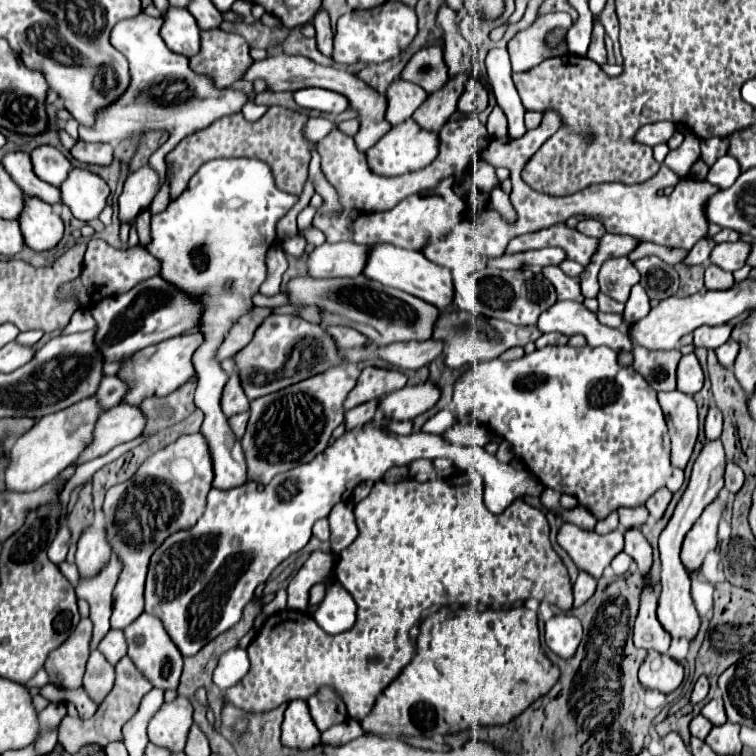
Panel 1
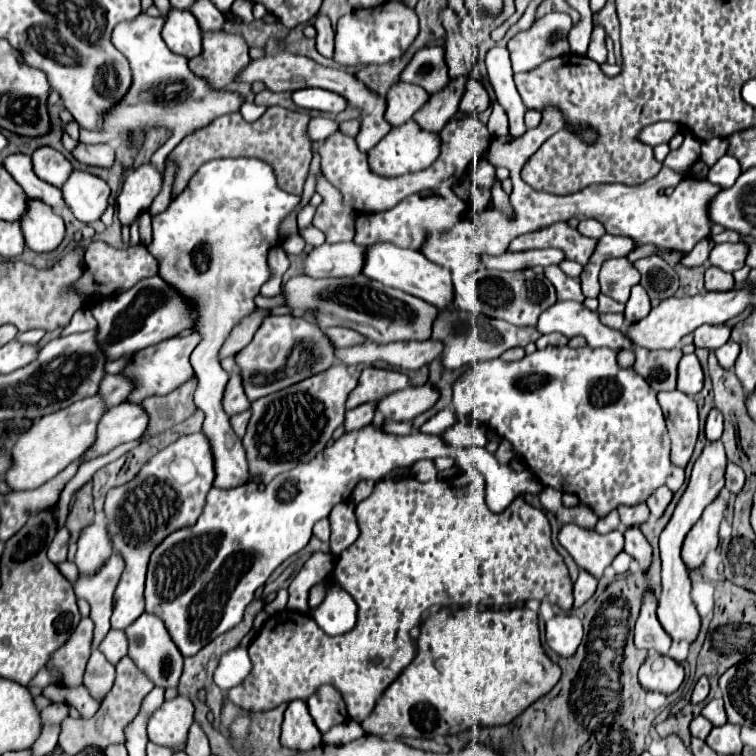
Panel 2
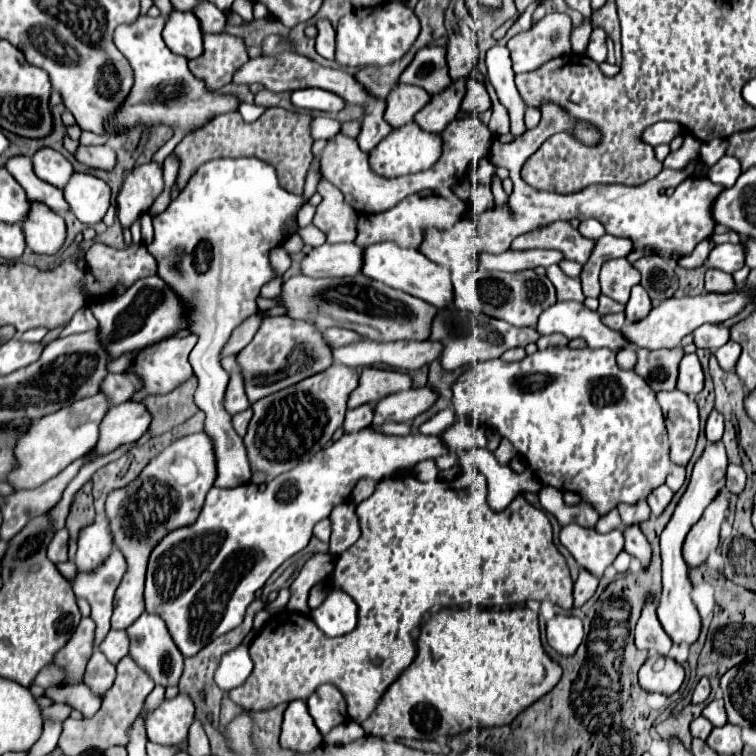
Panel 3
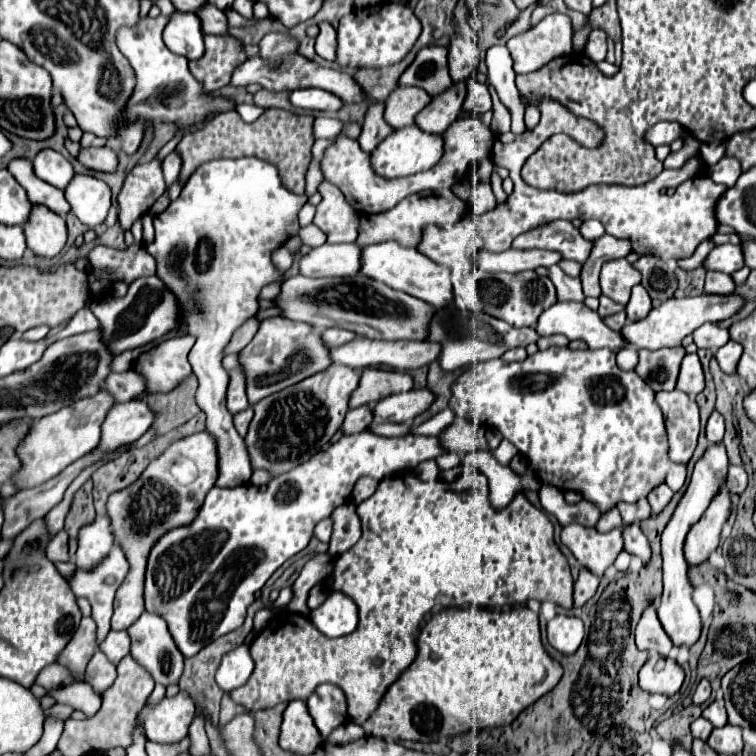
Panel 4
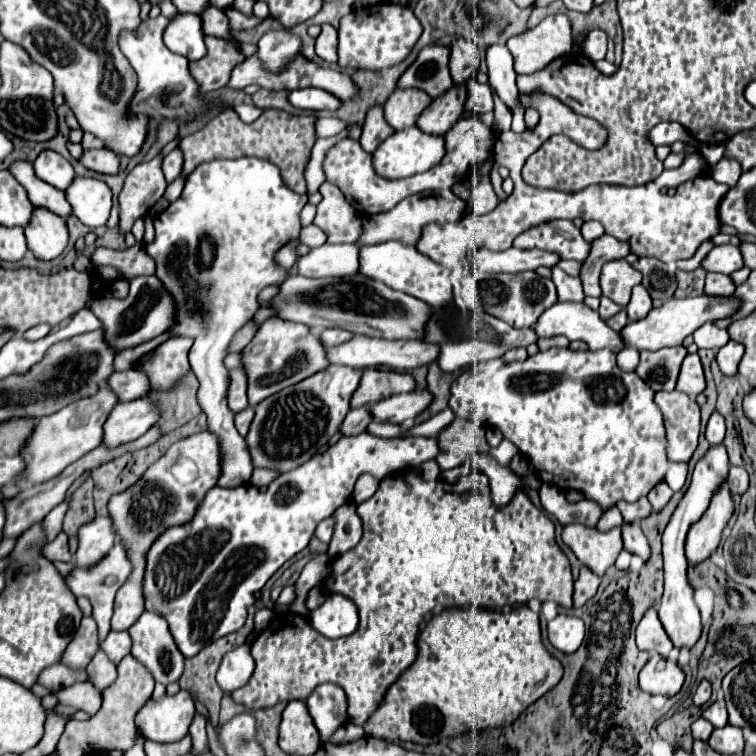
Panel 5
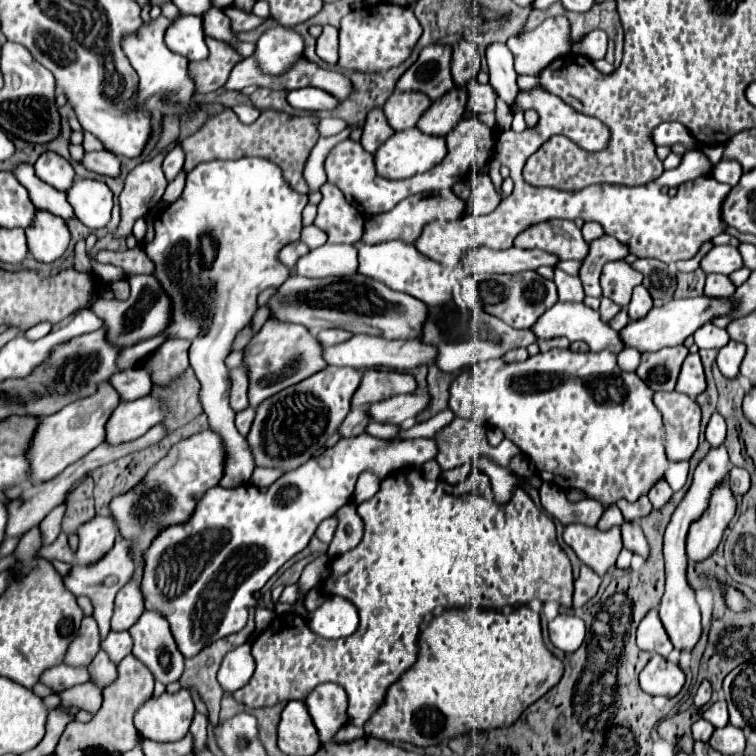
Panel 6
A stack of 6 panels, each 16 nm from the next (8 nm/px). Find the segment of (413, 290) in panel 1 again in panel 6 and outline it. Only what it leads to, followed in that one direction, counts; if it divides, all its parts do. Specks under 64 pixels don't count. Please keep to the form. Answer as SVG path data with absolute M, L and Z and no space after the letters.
M402 240L380 242L380 244L356 242L354 248L358 250L358 272L360 274L380 280L392 290L406 292L422 300L426 306L436 306L436 304L444 304L450 300L450 270L438 262L432 262L424 254L420 254L412 244L406 244Z

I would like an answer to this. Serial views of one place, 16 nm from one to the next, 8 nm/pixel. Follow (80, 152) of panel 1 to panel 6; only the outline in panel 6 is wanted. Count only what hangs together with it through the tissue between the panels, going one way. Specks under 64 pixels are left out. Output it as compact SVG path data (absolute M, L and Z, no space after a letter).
M100 150L100 152L86 152L84 156L84 168L100 174L100 176L110 176L110 178L118 178L120 176L120 160L108 152L108 150Z

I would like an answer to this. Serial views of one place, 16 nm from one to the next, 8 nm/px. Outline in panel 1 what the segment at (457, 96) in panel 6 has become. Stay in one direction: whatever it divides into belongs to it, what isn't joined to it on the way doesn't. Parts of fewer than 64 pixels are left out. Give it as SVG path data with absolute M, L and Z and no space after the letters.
M460 74L448 80L448 84L440 90L428 96L428 100L416 110L416 116L412 116L424 130L440 132L440 128L450 120L450 116L458 110L458 100L464 94L464 84L470 78L470 74Z

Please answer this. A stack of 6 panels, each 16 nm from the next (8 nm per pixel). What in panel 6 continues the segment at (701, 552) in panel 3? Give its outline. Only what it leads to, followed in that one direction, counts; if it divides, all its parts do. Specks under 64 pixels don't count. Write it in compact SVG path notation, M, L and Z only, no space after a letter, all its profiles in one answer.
M728 476L712 490L708 508L702 512L700 520L692 524L686 540L686 554L690 560L700 562L708 558L720 544L724 530L736 516L736 498L728 488Z

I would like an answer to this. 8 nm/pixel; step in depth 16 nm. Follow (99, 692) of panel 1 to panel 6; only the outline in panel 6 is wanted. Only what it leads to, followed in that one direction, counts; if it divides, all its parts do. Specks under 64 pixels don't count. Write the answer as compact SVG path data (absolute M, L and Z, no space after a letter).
M102 650L98 652L98 656L90 662L88 666L92 682L100 688L106 688L108 684L112 684L116 680L116 664L112 664L112 660L108 658L108 654Z

